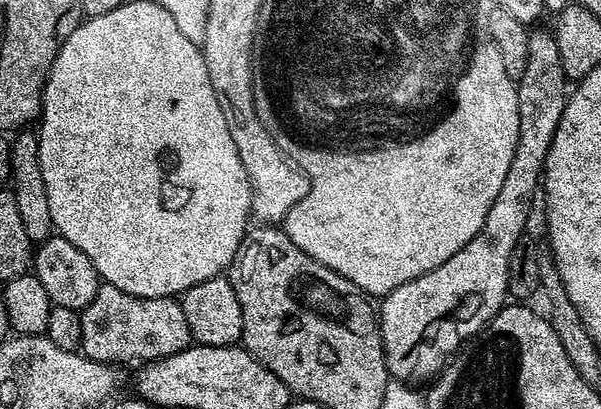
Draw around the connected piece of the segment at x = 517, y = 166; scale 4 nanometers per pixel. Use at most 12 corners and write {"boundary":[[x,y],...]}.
{"boundary":[[529,31],[519,140],[483,228],[379,302],[390,375],[424,383],[506,305],[567,79]]}

